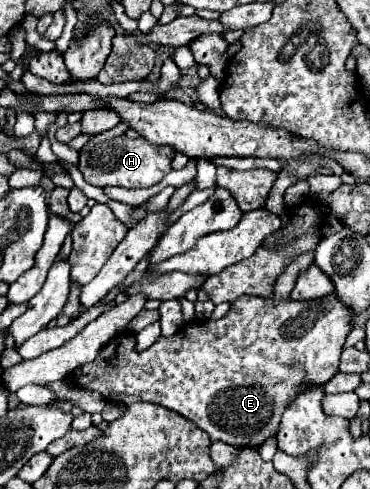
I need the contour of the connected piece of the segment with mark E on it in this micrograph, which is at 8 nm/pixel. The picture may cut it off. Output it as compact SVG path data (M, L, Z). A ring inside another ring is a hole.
M333 292L329 296L323 296L323 298L317 298L317 300L301 300L301 302L293 302L289 300L287 304L263 304L257 296L239 296L235 302L231 302L231 308L229 312L219 318L219 320L191 320L189 324L185 324L177 334L173 336L159 336L147 350L135 350L137 346L137 334L133 332L123 332L119 336L115 336L113 340L109 340L97 354L97 358L89 364L83 364L79 368L75 368L73 372L69 372L67 376L73 380L73 384L77 388L87 388L87 390L99 390L103 394L105 400L109 402L123 402L123 404L133 404L133 402L153 402L153 404L159 404L163 408L169 408L169 410L175 410L179 412L181 416L185 416L187 420L191 420L195 426L199 426L203 432L209 434L209 438L215 442L215 440L221 440L225 444L231 444L231 446L241 446L241 444L251 444L251 446L259 446L263 440L267 440L271 434L277 432L277 426L279 426L279 416L283 414L283 408L287 408L287 404L295 398L295 392L299 392L297 388L301 384L313 384L313 376L307 378L305 370L309 370L311 374L315 372L315 384L325 384L327 380L331 380L331 376L335 376L337 372L337 366L339 366L339 356L341 356L341 350L343 350L343 344L345 344L345 338L347 334L353 330L353 318L351 318L351 308Z

